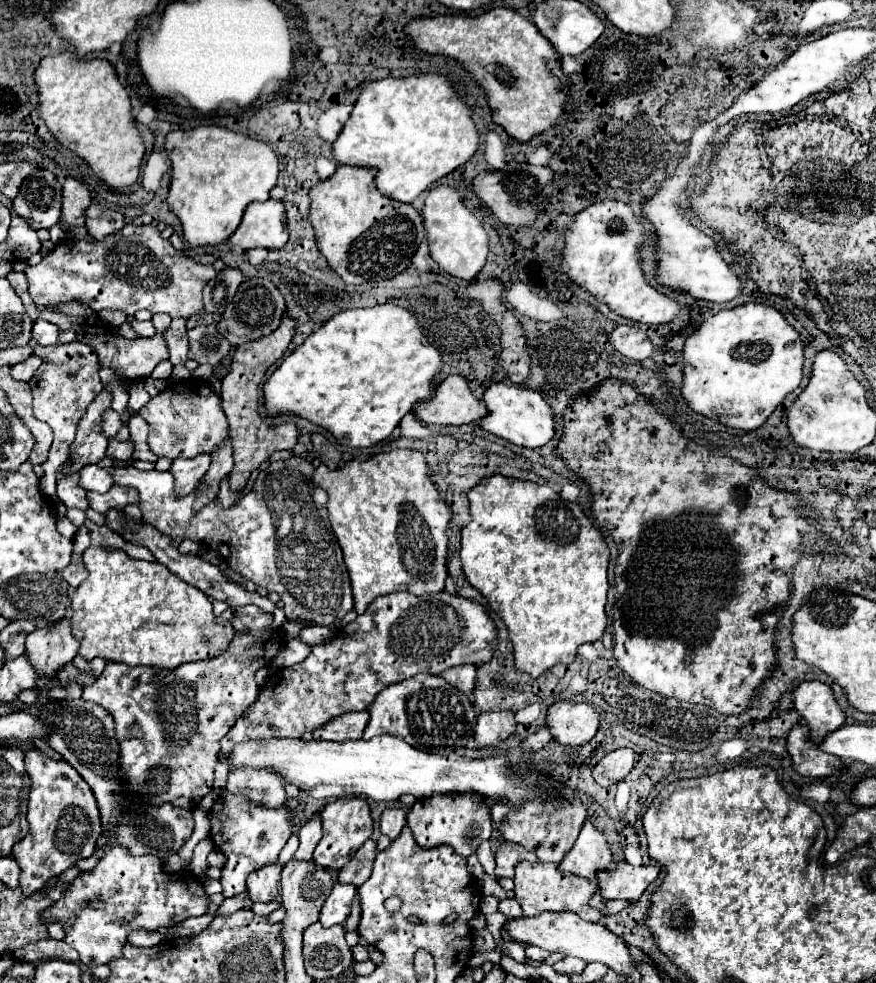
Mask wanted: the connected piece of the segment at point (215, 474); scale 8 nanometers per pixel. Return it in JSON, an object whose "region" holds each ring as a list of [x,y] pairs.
{"region":[[[224,438],[224,442],[210,454],[212,456],[212,464],[210,464],[210,470],[206,472],[204,476],[204,482],[210,484],[208,490],[204,490],[200,496],[198,496],[198,510],[202,506],[206,506],[206,502],[210,502],[210,498],[214,498],[218,494],[218,484],[220,480],[230,474],[234,462],[232,462],[232,438]]]}

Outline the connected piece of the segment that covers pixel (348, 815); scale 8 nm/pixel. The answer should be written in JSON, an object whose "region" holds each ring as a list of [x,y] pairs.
{"region":[[[338,798],[324,806],[320,818],[322,818],[324,834],[312,858],[314,862],[318,862],[318,866],[326,866],[328,870],[340,870],[350,862],[354,852],[372,836],[372,818],[370,818],[368,802],[364,798]]]}

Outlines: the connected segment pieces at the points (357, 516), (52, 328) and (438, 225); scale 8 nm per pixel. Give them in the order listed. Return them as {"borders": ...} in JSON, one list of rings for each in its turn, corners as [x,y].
{"borders":[[[[398,448],[362,462],[350,460],[336,470],[320,464],[312,480],[328,492],[330,524],[344,552],[358,614],[380,594],[406,590],[422,596],[444,590],[448,576],[446,528],[452,512],[430,482],[422,452]]],[[[38,320],[34,322],[34,328],[32,328],[32,338],[38,342],[38,344],[58,344],[58,334],[60,334],[60,328],[52,322],[46,322],[46,320]]],[[[436,186],[428,192],[422,208],[424,226],[428,230],[428,246],[434,262],[448,274],[472,280],[486,264],[488,258],[488,234],[480,220],[464,206],[462,194],[452,186]]]]}

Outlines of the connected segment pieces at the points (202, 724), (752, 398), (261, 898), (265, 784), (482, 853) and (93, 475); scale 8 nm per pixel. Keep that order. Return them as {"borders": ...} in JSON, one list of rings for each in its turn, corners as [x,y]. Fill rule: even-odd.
{"borders":[[[[258,606],[228,608],[218,616],[218,622],[230,620],[234,630],[246,630],[246,640],[232,640],[226,648],[226,656],[216,656],[197,662],[190,662],[174,670],[156,670],[152,666],[126,666],[118,662],[108,662],[104,672],[96,678],[94,684],[84,686],[84,700],[92,700],[104,706],[116,722],[118,742],[122,744],[122,772],[130,790],[136,794],[146,794],[150,802],[170,802],[180,808],[196,808],[200,798],[212,790],[214,766],[218,764],[220,738],[236,724],[242,712],[258,698],[258,684],[254,674],[258,668],[266,666],[284,644],[282,632],[272,632],[272,614],[258,612]],[[146,756],[146,764],[140,764],[138,758]]],[[[748,302],[730,310],[720,310],[716,316],[704,320],[700,328],[688,336],[684,344],[684,388],[682,396],[694,412],[700,412],[718,422],[740,428],[756,430],[776,410],[782,400],[800,386],[804,368],[804,342],[800,334],[786,322],[782,312],[768,304]]],[[[272,862],[258,870],[254,870],[248,880],[248,896],[252,902],[272,902],[278,896],[278,882],[280,882],[282,864]]],[[[240,768],[228,774],[228,790],[230,792],[244,792],[244,796],[252,798],[254,802],[268,806],[268,808],[278,808],[286,802],[286,792],[284,792],[286,778],[274,770],[266,768]]],[[[488,840],[482,842],[482,846],[478,846],[476,856],[478,856],[478,860],[480,860],[484,872],[496,876],[496,874],[494,874],[494,868],[496,868],[496,864],[494,864],[494,854],[492,854],[492,848],[490,848],[490,842],[488,842]]],[[[88,464],[80,472],[80,486],[94,492],[108,492],[112,488],[114,480],[108,468],[100,468],[98,464]]]]}

